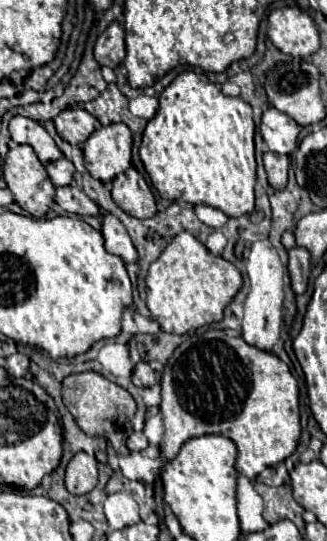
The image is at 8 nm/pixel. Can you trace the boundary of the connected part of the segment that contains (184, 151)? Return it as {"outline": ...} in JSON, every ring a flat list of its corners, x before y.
{"outline":[[186,70,160,94,160,108,142,136,140,158,162,198,208,204,230,218,244,216,254,212,255,132,250,104,224,96,208,76]]}

